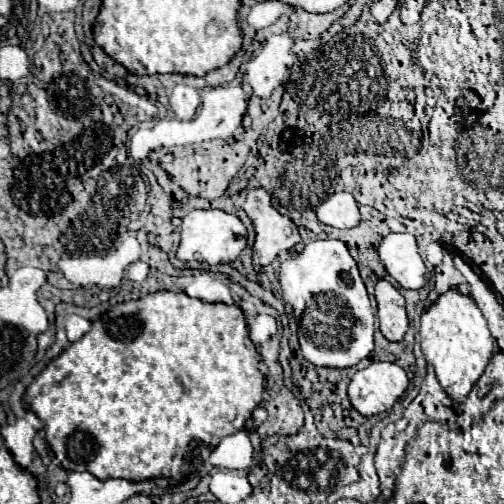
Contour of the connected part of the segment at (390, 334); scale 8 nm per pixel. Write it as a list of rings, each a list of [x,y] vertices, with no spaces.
[[[379,280],[375,286],[375,300],[377,300],[377,316],[379,328],[389,342],[403,340],[409,320],[405,312],[405,298],[393,288],[387,280]]]

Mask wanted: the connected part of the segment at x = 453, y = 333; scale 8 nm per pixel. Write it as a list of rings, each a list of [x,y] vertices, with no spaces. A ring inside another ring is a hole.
[[[457,288],[441,294],[437,302],[421,314],[419,338],[423,356],[435,368],[437,380],[443,390],[451,396],[451,400],[465,402],[467,394],[471,392],[477,378],[483,374],[493,352],[493,338],[487,328],[487,320],[483,318],[475,300],[461,294]]]

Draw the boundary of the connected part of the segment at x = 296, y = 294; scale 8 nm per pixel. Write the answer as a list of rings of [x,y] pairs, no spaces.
[[[315,240],[309,242],[297,258],[281,262],[279,282],[283,288],[283,300],[293,306],[293,314],[299,316],[299,344],[303,356],[315,366],[347,368],[359,364],[373,350],[373,322],[375,314],[369,302],[367,288],[359,276],[357,264],[351,258],[347,246],[341,240]]]

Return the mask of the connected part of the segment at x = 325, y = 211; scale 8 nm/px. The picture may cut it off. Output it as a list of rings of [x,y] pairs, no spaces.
[[[335,192],[317,208],[317,218],[333,228],[353,228],[359,224],[359,208],[349,192]]]

